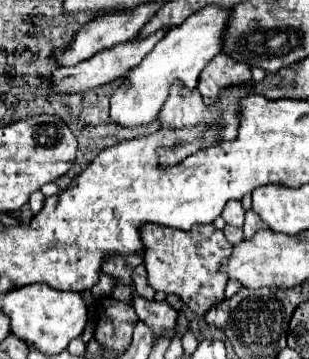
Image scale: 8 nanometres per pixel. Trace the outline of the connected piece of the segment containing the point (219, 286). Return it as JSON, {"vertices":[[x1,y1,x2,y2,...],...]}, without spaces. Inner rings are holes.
{"vertices":[[143,224,139,228,139,234,145,246,143,262,153,290,181,296,195,314,205,314,209,308,213,308,225,298,227,276,223,276,219,268,227,262,233,246,231,242,227,242,225,234,213,224,199,224,189,232,157,224]]}

